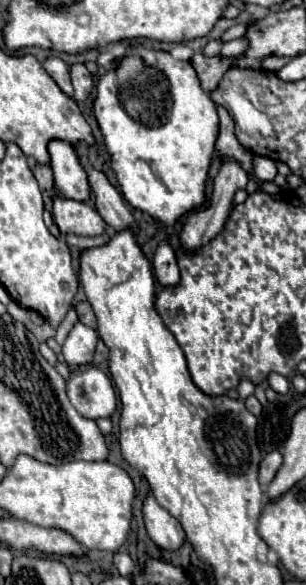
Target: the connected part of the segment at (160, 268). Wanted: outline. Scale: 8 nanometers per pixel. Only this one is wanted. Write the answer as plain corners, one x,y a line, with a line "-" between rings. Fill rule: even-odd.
167,241
158,245
152,264
155,270
155,277
163,287
179,285
177,257
175,257
175,251
171,249
171,245

